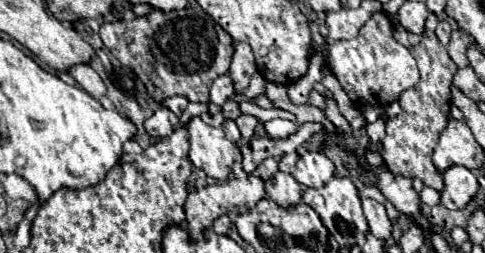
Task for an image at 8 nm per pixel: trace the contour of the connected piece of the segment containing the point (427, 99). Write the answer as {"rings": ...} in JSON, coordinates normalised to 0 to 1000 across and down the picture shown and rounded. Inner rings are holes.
{"rings":[[[872,130],[868,170],[847,194],[868,312],[856,344],[827,368],[827,455],[806,462],[798,478],[798,534],[790,549],[790,628],[802,676],[839,692],[839,700],[864,700],[880,739],[893,739],[901,755],[913,755],[913,700],[897,668],[889,636],[893,581],[905,549],[905,526],[926,486],[926,423],[930,423],[930,312],[942,289],[942,257],[926,233],[922,186],[913,186],[901,154],[901,138]]]}

